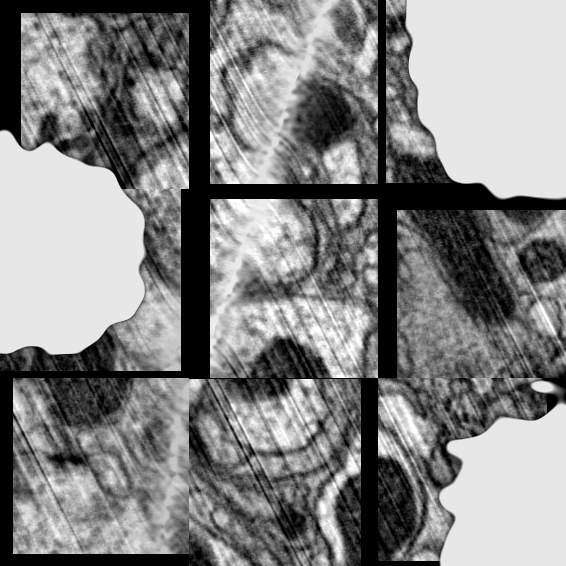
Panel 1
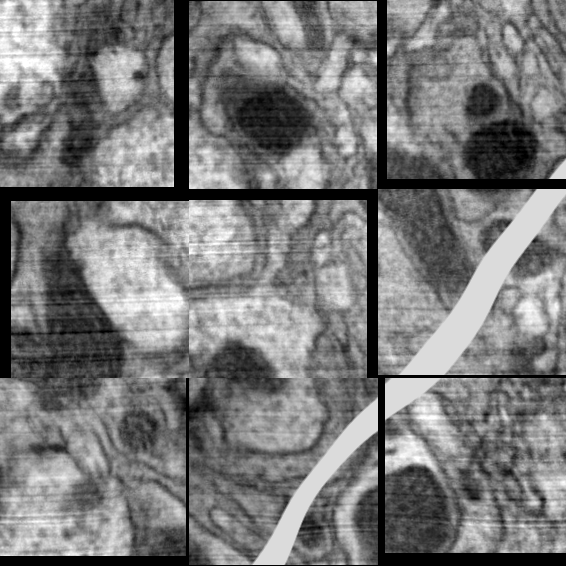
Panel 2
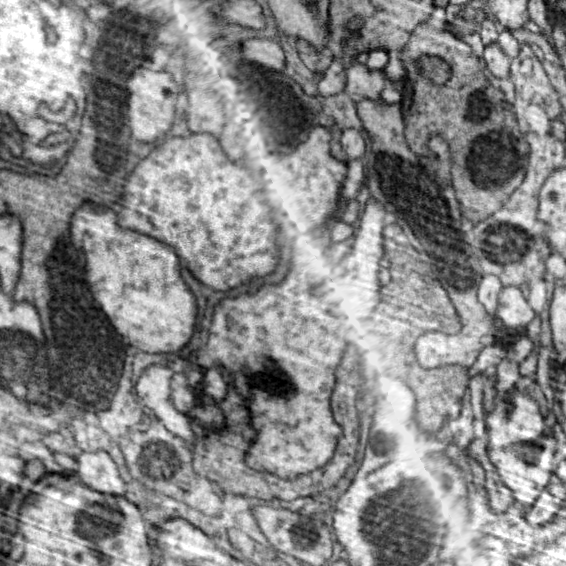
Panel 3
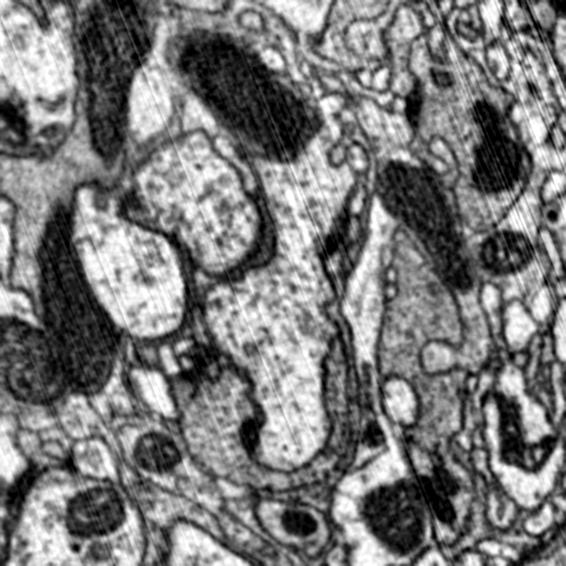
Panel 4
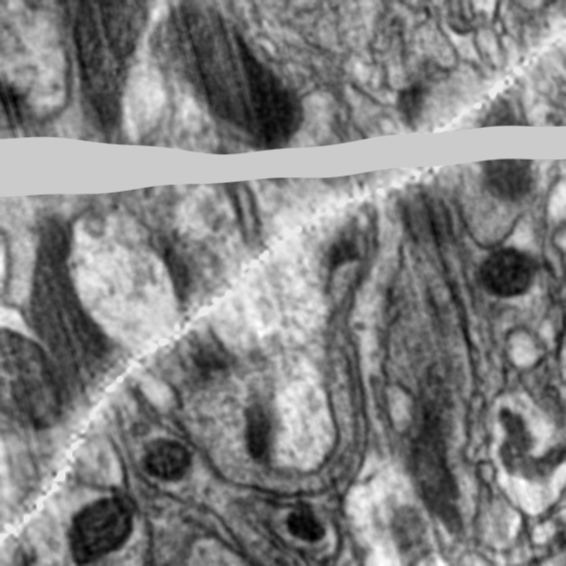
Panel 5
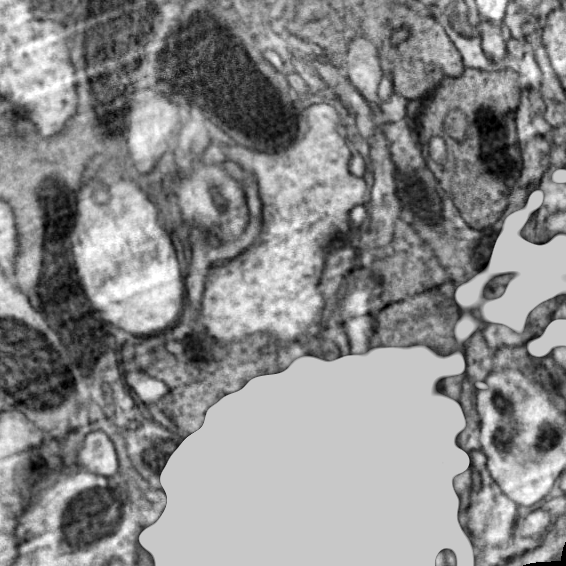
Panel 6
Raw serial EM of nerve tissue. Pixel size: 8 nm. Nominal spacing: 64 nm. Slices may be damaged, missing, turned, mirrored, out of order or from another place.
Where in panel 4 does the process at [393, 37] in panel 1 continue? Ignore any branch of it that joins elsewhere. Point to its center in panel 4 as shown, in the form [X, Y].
[381, 78]

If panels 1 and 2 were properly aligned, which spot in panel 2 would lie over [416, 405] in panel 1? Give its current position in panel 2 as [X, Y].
[452, 416]

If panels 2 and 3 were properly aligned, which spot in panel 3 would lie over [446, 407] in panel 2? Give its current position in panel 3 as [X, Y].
[419, 403]

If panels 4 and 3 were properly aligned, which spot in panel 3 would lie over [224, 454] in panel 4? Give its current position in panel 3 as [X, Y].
[229, 463]

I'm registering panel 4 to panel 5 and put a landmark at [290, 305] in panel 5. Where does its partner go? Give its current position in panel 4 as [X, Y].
[283, 297]

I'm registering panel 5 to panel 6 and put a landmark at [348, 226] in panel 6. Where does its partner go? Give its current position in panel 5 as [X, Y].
[354, 236]

